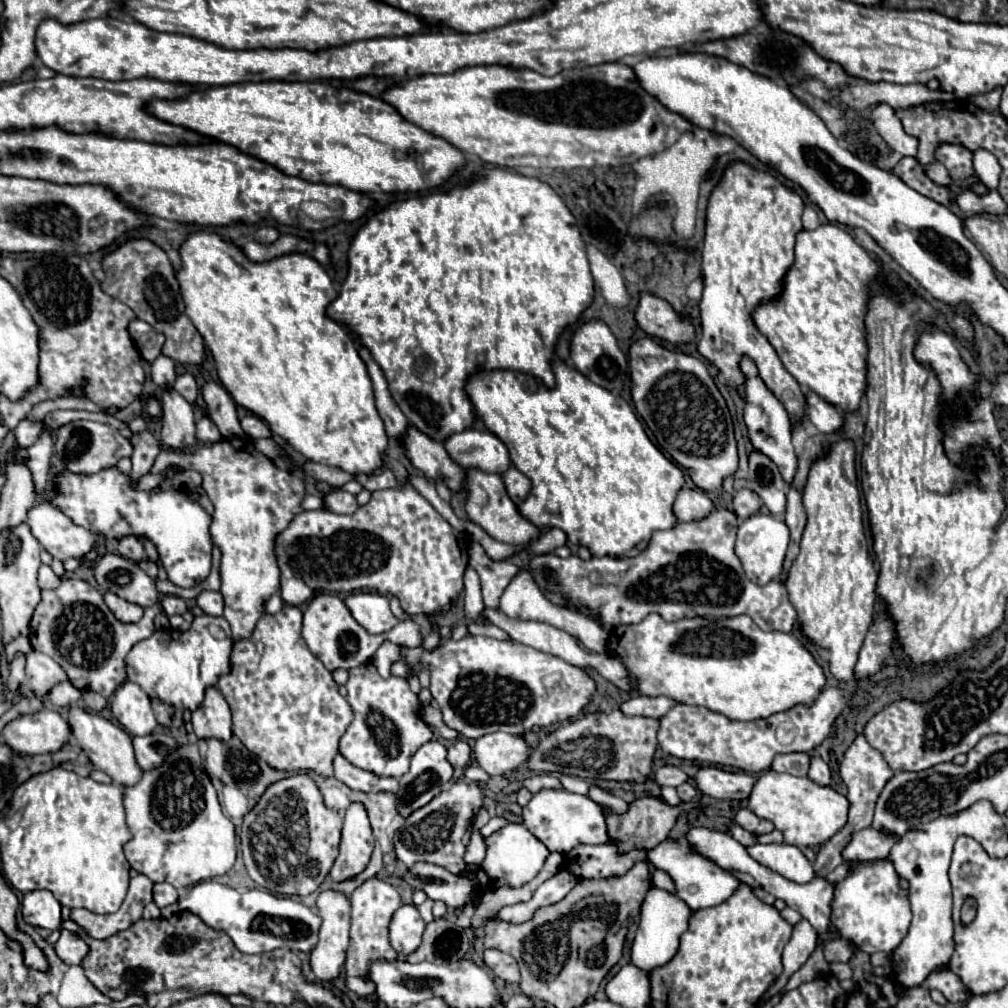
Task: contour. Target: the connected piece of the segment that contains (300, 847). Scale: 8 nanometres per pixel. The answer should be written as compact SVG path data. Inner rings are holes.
M307 774L275 782L245 816L241 828L243 862L249 876L265 890L283 896L307 896L327 878L339 850L343 820L323 804L323 796ZM307 824L307 846L305 846Z

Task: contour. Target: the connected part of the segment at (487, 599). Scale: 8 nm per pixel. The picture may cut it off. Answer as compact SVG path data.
M471 542L469 546L469 566L475 568L481 578L485 608L497 608L507 582L511 582L519 568L513 562L491 560L477 542Z

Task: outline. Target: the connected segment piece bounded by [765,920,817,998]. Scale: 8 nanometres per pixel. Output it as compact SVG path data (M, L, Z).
M801 920L793 926L793 936L791 940L787 942L785 950L783 950L783 974L777 978L777 982L767 990L767 998L775 996L777 992L781 992L789 980L789 976L793 972L797 972L805 960L811 956L811 952L815 950L817 946L817 934L815 934L815 928L807 922L807 920Z

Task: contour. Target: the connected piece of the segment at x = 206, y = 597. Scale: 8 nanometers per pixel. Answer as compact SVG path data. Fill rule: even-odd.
M205 590L197 596L197 606L209 616L221 616L223 614L223 596L219 592Z

